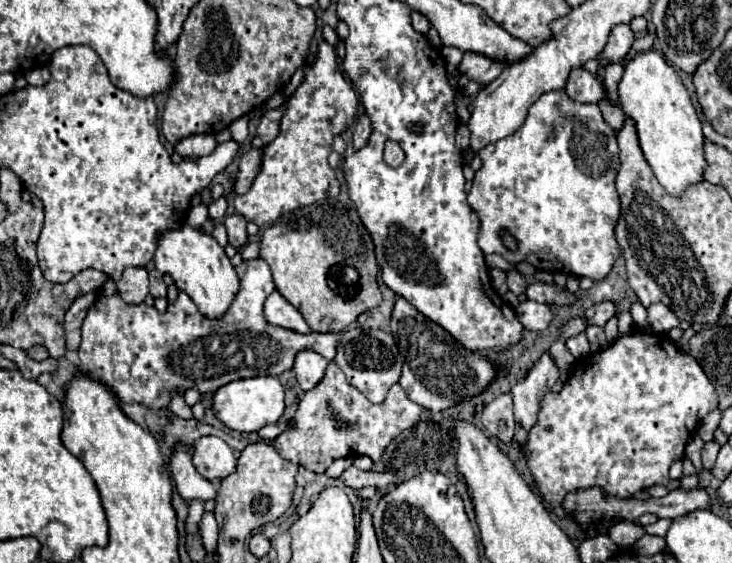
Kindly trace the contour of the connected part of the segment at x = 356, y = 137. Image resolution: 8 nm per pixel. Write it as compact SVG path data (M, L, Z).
M363 114L363 116L359 116L359 120L353 128L353 146L355 146L355 150L363 148L367 144L369 136L371 136L371 120L369 120L367 114Z

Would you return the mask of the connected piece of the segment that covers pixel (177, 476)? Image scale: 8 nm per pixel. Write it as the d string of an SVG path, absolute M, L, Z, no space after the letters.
M179 442L175 450L171 452L171 474L175 480L175 486L179 494L191 502L193 498L201 498L203 501L213 500L217 495L217 490L209 480L205 480L195 468L193 468L193 446L187 446Z

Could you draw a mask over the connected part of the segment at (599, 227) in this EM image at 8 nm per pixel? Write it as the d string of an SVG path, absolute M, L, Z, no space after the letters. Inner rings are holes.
M563 90L543 94L527 114L523 126L511 136L487 144L479 150L483 168L473 178L469 204L481 218L479 248L483 254L501 254L507 262L529 262L537 270L565 272L579 278L587 276L595 282L605 278L621 250L615 240L615 226L619 220L619 196L615 190L615 176L619 170L619 148L613 128L605 124L597 104L581 104L569 100ZM507 228L519 242L519 250L503 246L499 232Z

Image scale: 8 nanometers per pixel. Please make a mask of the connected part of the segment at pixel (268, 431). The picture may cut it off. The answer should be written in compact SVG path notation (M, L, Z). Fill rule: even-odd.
M290 420L281 424L267 425L258 432L258 435L262 439L273 439L283 431L289 429L292 426L292 423L293 421Z

